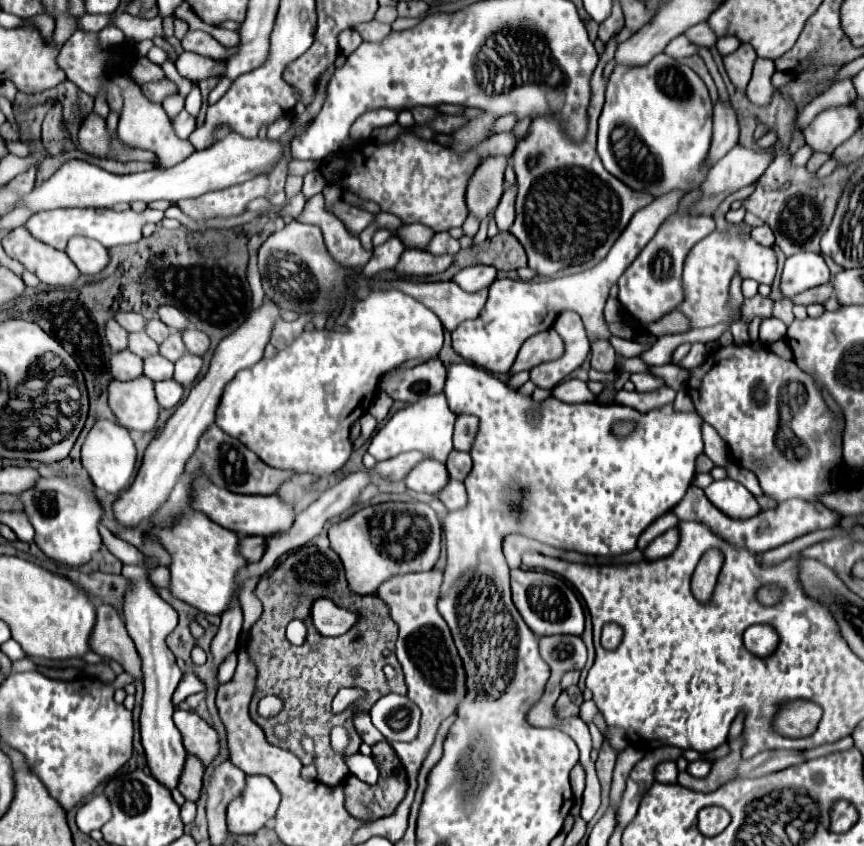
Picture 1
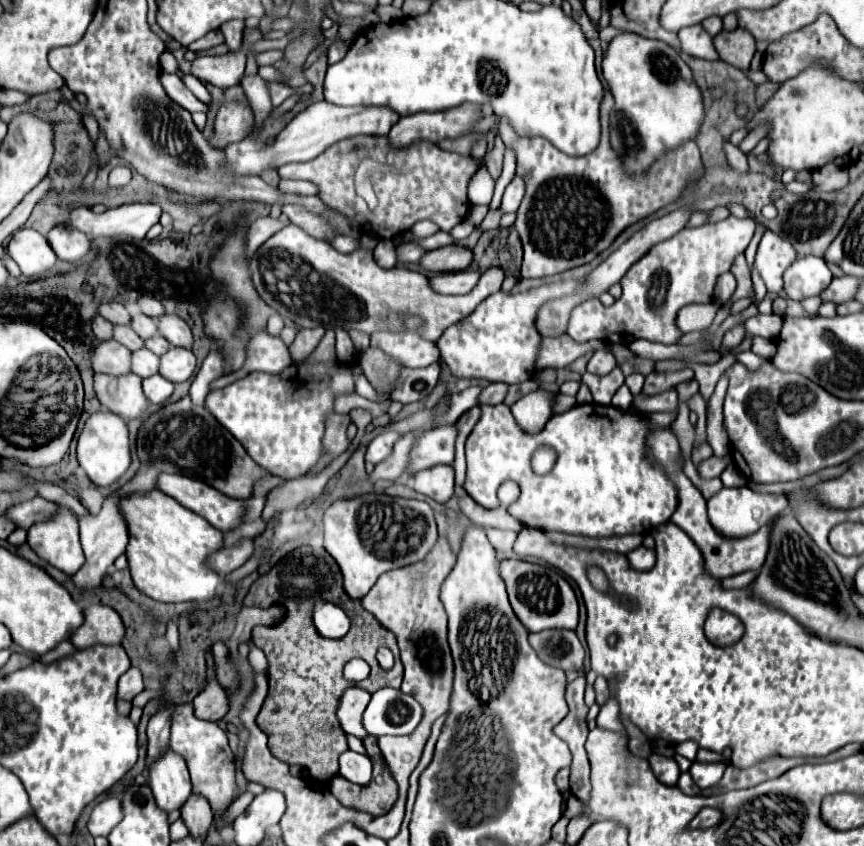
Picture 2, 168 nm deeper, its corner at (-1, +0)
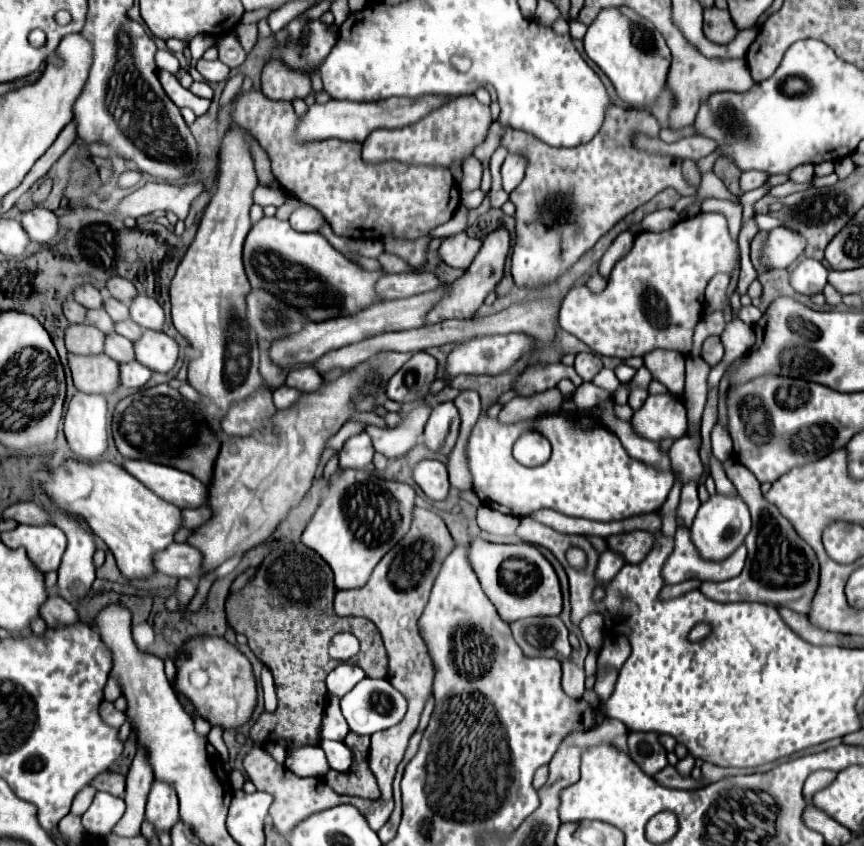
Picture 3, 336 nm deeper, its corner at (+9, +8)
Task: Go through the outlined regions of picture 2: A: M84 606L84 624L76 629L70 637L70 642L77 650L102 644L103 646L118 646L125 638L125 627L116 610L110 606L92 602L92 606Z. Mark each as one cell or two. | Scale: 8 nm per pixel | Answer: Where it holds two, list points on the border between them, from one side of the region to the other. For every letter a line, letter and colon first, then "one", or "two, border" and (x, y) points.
A: one

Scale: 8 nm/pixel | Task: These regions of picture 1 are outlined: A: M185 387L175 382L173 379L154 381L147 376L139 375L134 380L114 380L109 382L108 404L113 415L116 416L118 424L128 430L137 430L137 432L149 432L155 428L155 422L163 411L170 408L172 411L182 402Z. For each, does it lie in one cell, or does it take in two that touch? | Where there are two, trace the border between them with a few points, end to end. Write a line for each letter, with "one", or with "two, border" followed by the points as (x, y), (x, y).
A: two, border (154, 381), (154, 396), (156, 402), (163, 410)

